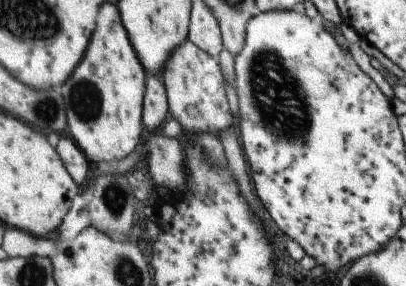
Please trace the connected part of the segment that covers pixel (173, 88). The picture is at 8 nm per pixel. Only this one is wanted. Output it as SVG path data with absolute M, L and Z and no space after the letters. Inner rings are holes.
M187 39L174 51L164 67L162 79L168 89L171 116L179 121L183 129L181 137L194 137L210 129L220 139L220 131L233 123L227 109L219 65L208 51L193 41Z

